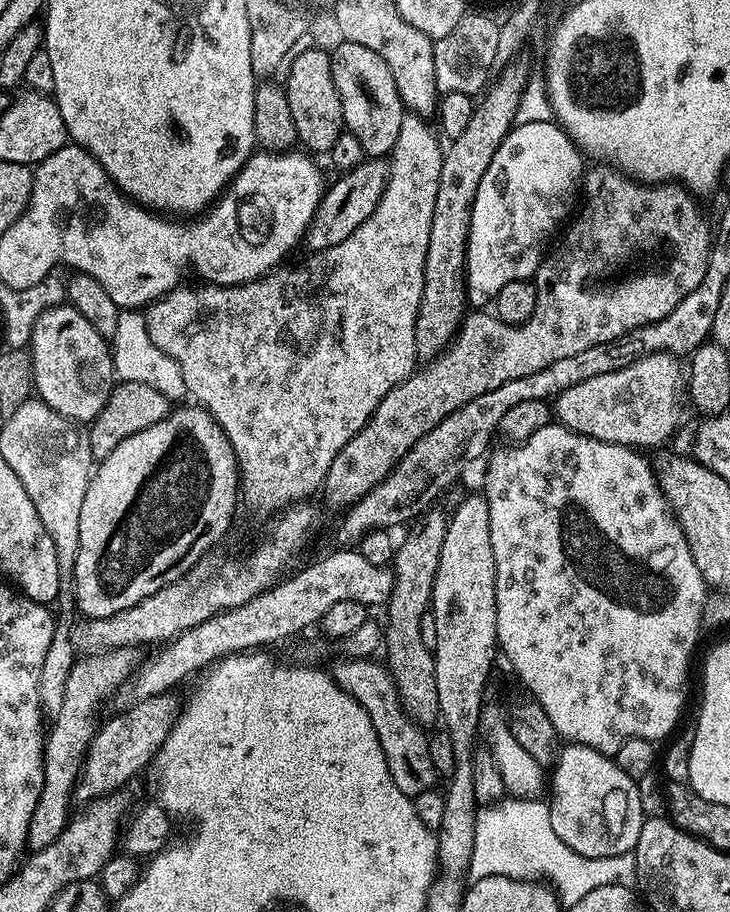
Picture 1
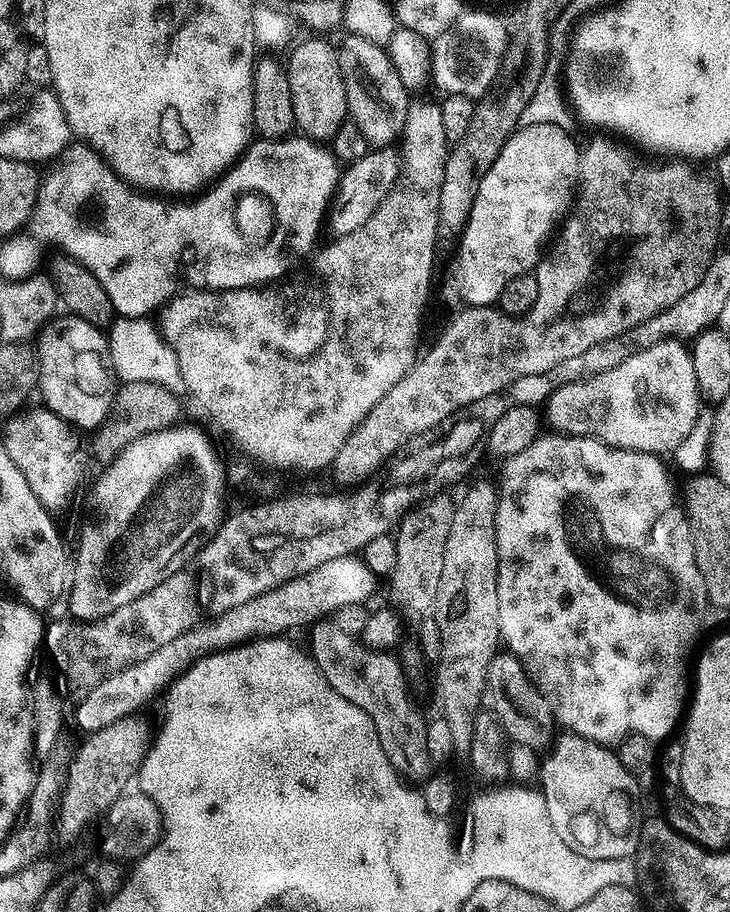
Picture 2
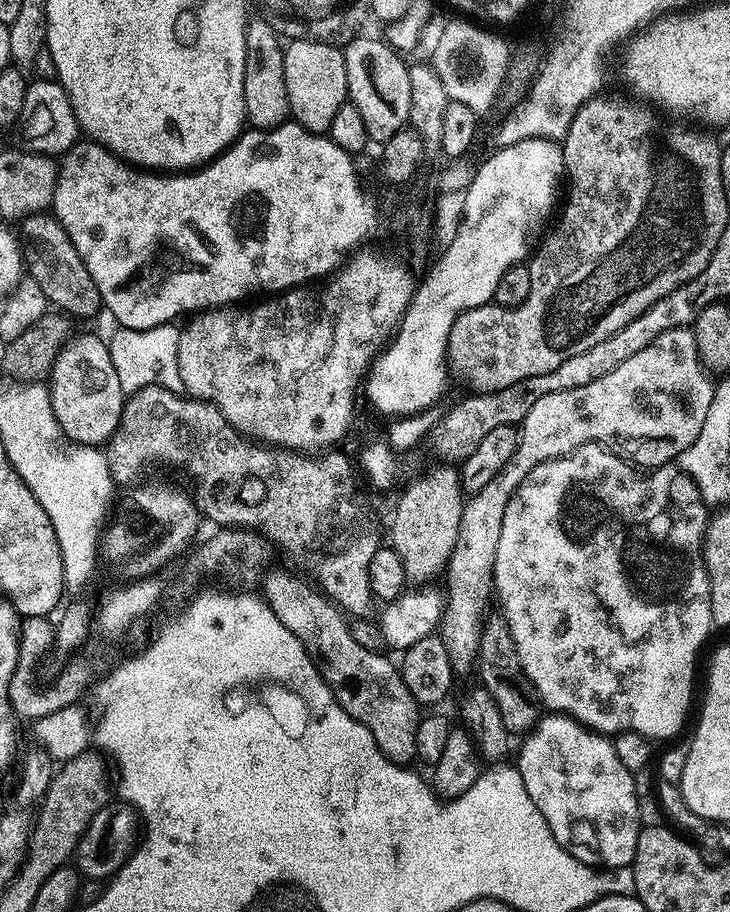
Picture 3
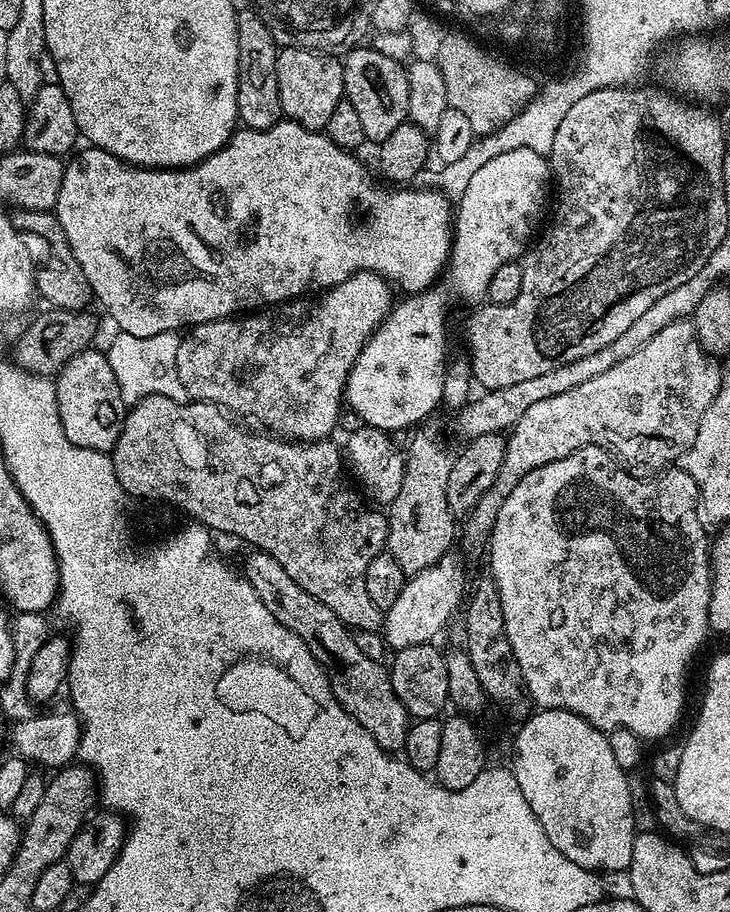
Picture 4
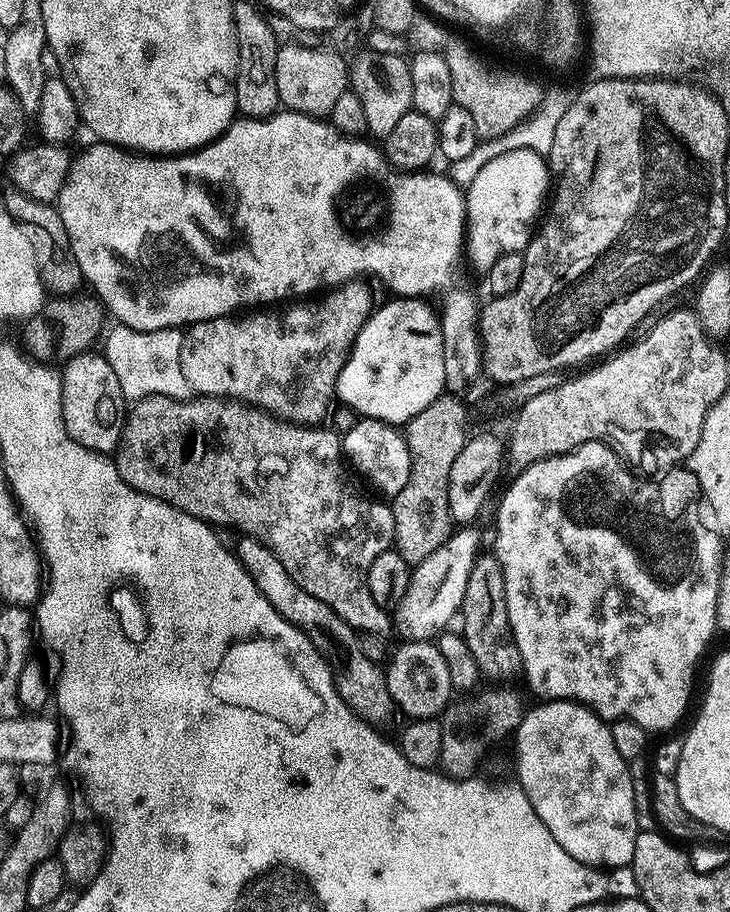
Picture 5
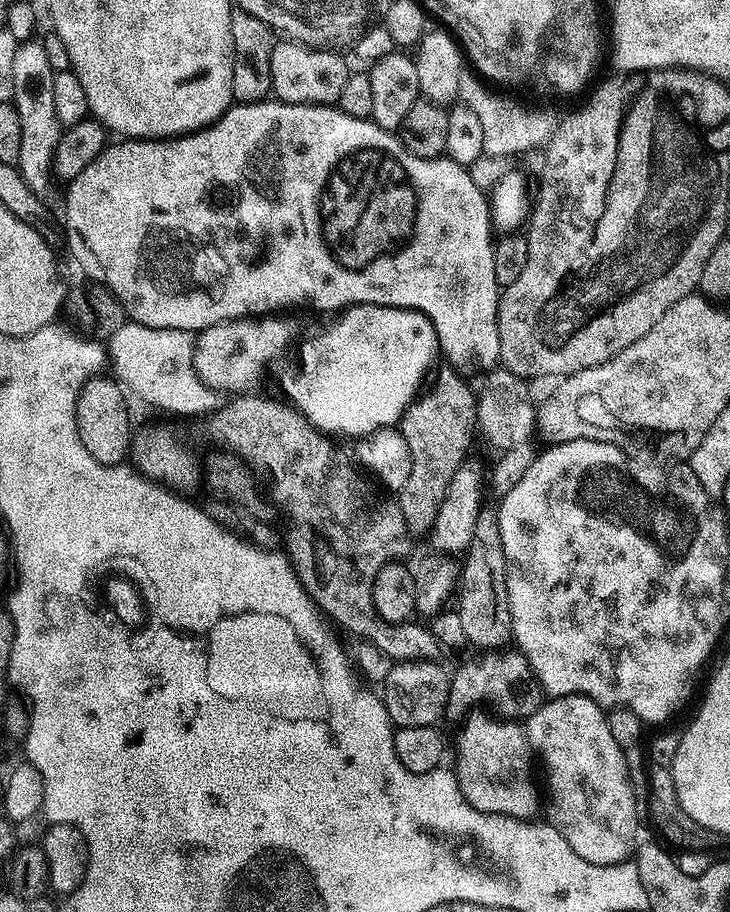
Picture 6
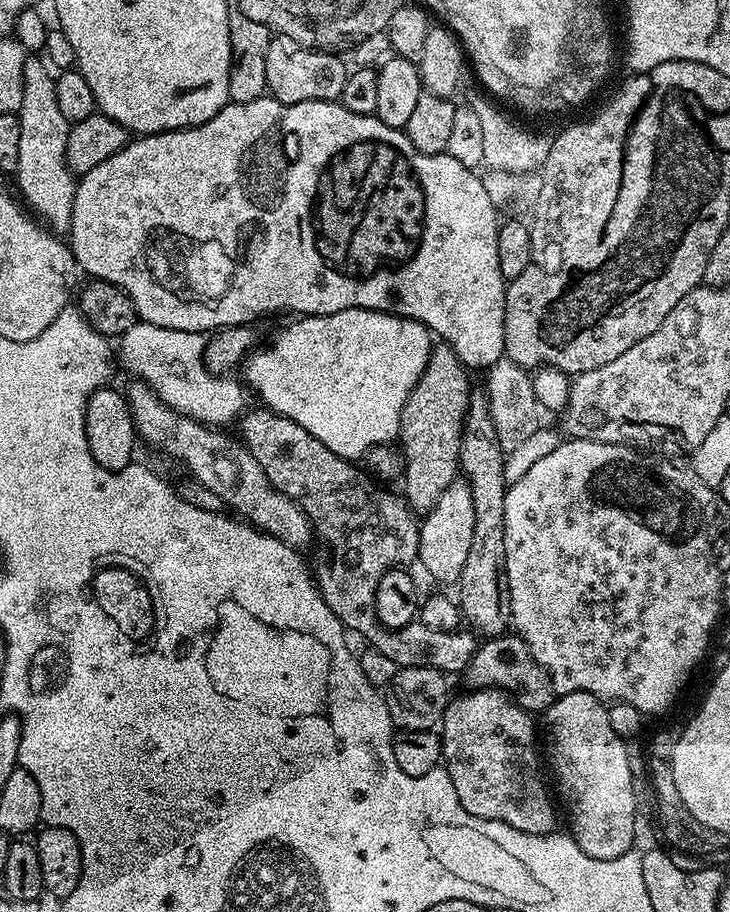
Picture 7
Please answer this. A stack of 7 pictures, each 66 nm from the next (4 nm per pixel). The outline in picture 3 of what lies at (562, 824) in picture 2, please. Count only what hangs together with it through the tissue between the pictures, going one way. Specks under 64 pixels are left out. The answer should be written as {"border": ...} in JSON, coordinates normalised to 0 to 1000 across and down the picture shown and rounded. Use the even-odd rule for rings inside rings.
{"border":[[[747,784],[740,793],[716,808],[704,841],[715,849],[721,871],[726,871],[732,884],[737,884],[737,888],[748,897],[763,927],[771,930],[777,938],[792,941],[800,947],[826,950],[833,954],[864,948],[879,907],[875,899],[877,873],[870,868],[867,848],[858,844],[852,836],[847,836],[844,817],[832,806],[801,798],[781,785]]]}

